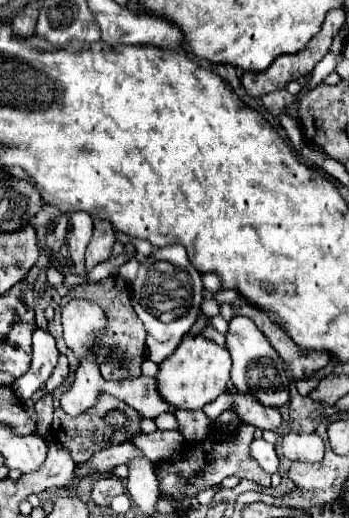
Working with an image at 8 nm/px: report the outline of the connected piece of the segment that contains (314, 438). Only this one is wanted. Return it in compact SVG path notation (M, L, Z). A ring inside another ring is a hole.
M289 432L281 440L281 454L289 460L303 460L303 462L319 462L323 458L325 444L319 434L299 434Z

